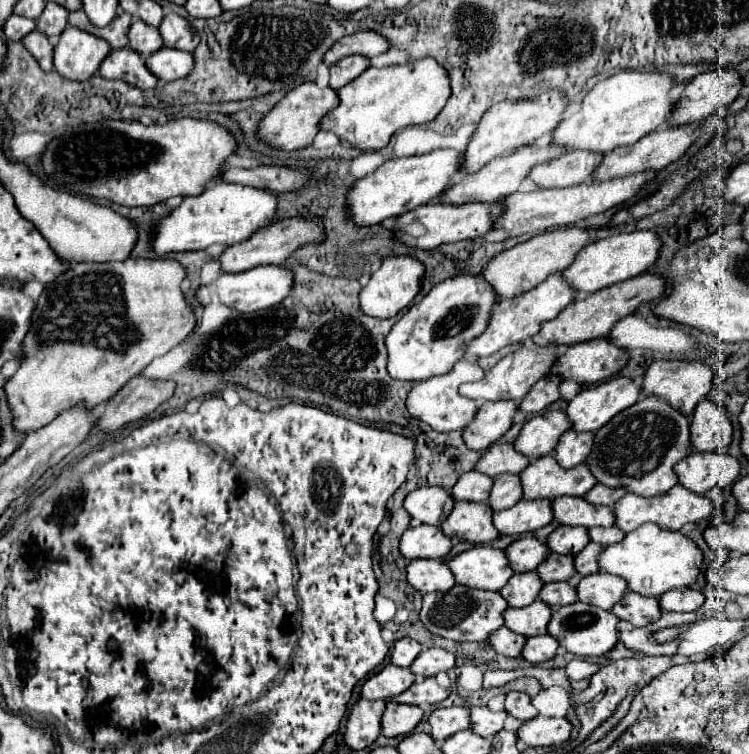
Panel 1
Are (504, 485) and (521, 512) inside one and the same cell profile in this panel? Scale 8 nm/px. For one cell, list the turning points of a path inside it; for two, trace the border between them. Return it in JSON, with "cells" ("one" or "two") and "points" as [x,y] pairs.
{"cells":"two","points":[[493,512],[509,509],[522,499]]}

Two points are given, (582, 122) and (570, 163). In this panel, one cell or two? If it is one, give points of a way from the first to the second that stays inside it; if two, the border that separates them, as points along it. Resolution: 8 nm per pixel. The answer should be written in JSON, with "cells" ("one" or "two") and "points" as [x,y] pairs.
{"cells":"two","points":[[567,150],[573,151],[576,149],[583,149],[586,151],[595,151],[604,154]]}

